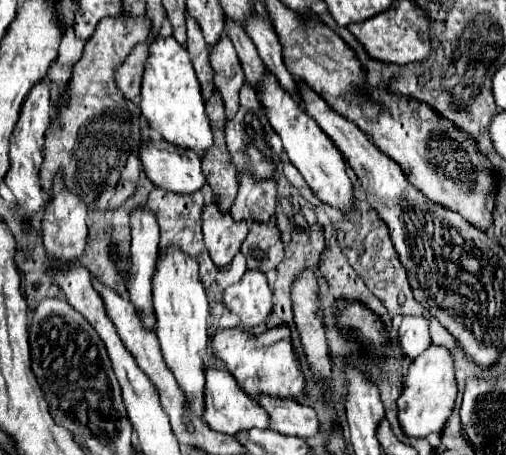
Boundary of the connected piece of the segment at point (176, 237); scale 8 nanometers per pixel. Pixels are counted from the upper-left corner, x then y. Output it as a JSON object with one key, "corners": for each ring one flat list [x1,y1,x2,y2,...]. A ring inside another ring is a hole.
{"corners":[[155,187,149,193,147,207,157,215,157,221,161,227,159,247,165,249,167,245,179,245,181,249,185,249,185,253,193,253,193,257,199,261,199,267,201,267,203,285,211,285,215,281,215,275,219,269,213,265,207,249,205,249,205,243,203,243,203,233,201,233,201,213,205,207,203,193,201,191,197,191,197,193,169,193,165,189]]}

